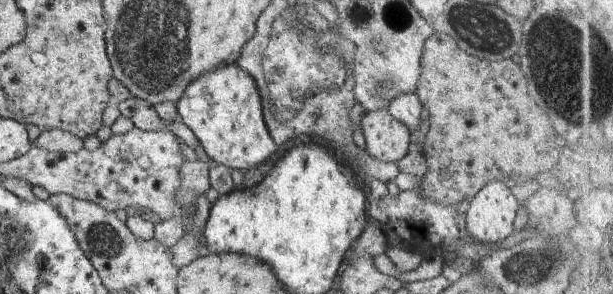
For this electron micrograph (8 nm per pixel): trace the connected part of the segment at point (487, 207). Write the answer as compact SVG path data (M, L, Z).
M490 180L471 199L466 212L468 233L481 244L505 240L513 232L519 202L511 193L510 183Z

